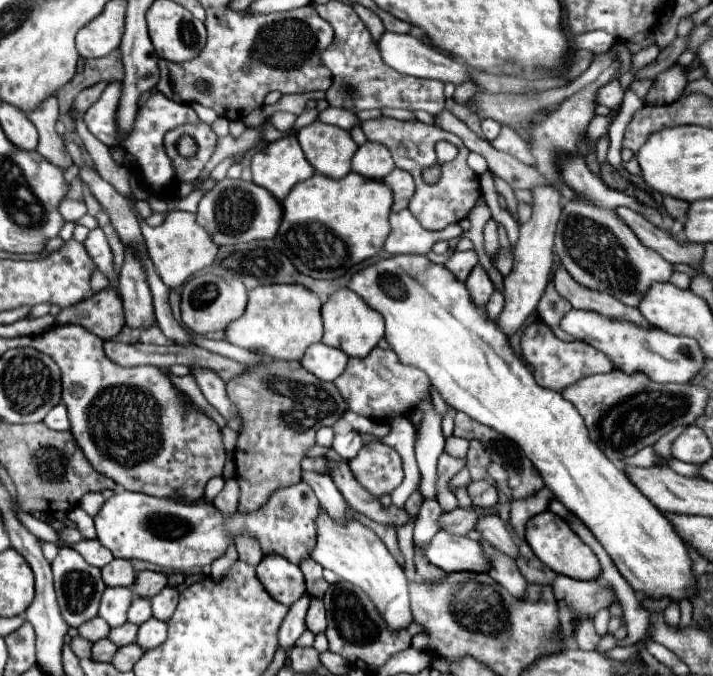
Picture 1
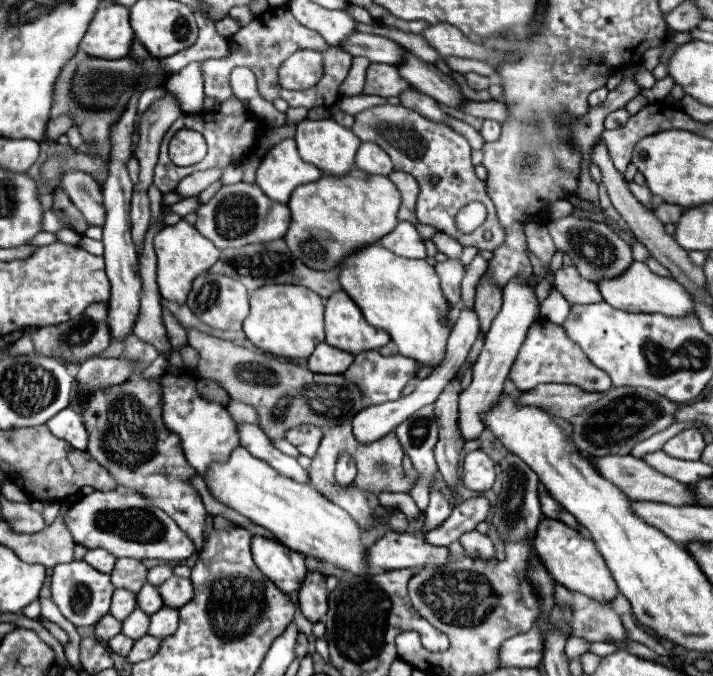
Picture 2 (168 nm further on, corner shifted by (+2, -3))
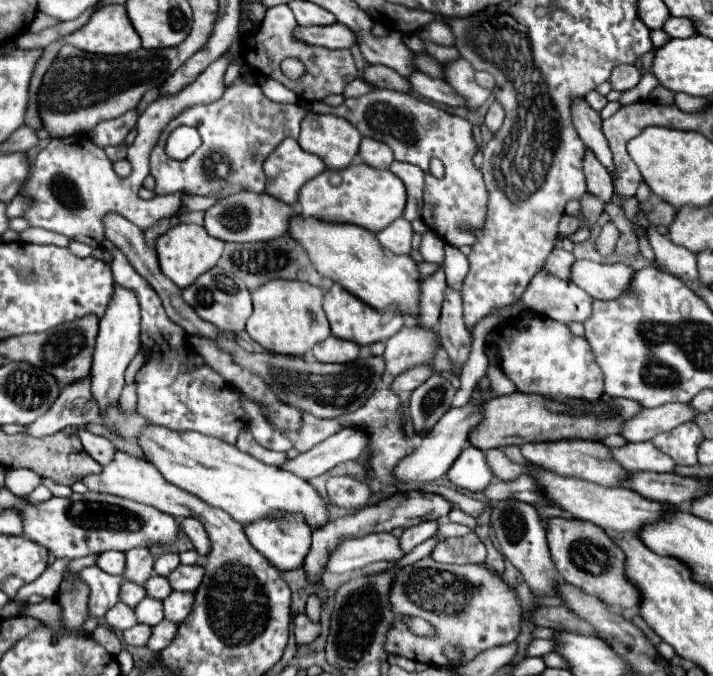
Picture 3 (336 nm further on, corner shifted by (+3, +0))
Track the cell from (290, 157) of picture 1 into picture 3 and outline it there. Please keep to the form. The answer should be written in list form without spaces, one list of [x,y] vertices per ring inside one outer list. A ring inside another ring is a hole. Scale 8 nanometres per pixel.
[[[284,139],[264,161],[266,193],[298,207],[298,191],[306,181],[326,169],[320,157],[306,153],[298,141]]]

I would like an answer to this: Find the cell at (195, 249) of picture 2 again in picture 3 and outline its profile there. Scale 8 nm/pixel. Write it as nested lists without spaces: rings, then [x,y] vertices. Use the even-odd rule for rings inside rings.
[[[176,225],[168,229],[164,235],[160,235],[156,241],[162,273],[182,289],[192,285],[192,281],[196,281],[196,277],[200,277],[202,273],[212,269],[220,259],[222,249],[224,249],[224,241],[210,237],[206,229],[200,225]]]

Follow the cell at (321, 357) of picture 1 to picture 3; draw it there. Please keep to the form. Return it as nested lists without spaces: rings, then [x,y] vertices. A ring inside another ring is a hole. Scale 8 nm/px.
[[[334,335],[320,341],[320,345],[314,345],[314,357],[318,361],[324,361],[324,363],[348,363],[348,361],[354,361],[358,357],[358,351],[360,351],[360,345],[356,345],[352,341],[338,339]]]

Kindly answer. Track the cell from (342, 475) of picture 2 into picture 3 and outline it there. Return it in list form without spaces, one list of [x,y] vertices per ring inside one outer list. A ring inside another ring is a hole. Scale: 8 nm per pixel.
[[[332,477],[328,481],[328,501],[332,505],[358,511],[368,505],[370,487],[368,483],[358,483],[350,477]]]

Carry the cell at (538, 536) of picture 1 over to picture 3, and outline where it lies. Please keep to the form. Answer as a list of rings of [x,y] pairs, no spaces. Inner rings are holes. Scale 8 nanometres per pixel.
[[[550,519],[546,523],[548,549],[558,575],[582,587],[590,595],[598,595],[608,607],[632,609],[640,607],[640,589],[626,579],[624,551],[608,537],[608,533],[588,521],[580,519]]]

